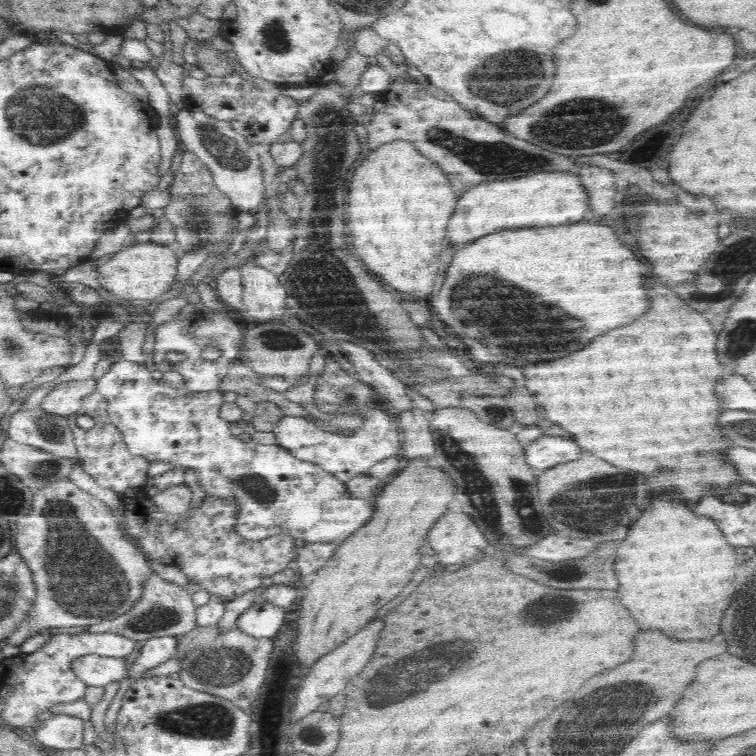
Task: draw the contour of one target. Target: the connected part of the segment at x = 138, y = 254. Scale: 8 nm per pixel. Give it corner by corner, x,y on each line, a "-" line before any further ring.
151,240
146,243
134,242
99,266
99,282
114,297
113,302
118,304
123,305
136,299
152,301
170,291
171,286
177,282
178,263
179,253
172,251
169,245

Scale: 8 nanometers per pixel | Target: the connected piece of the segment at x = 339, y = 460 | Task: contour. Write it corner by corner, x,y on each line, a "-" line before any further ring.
374,405
371,408
366,408
366,410
362,408
362,410
354,410
354,412
340,412
340,415
360,415
364,417
364,423
361,428
352,430
348,434
330,432
330,430
322,432
324,429
316,430
316,428
320,428
320,425
313,420
312,415
288,415
282,417
275,425
276,442
282,448
290,450
296,458
318,464
322,470
334,474
342,482
354,478
356,474
370,470
374,464
384,460
384,458
401,455
402,433
395,414
376,408

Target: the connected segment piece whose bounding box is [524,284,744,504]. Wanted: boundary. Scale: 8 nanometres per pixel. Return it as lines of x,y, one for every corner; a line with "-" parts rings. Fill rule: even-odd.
648,284
648,290
652,306
644,318
594,338
584,350
568,358
526,366
524,374
528,384
525,387
540,408
546,410
542,416
548,416
548,420
568,430
576,438
580,450
594,452
614,466
638,470
646,474
646,478
654,478
652,490
656,490
656,494
674,492
680,496
680,500
696,504
704,496
710,496
710,488
716,494
719,492
717,496
722,496
730,493
734,482
744,484
736,468
724,462
722,454
730,440
722,434
722,426
718,426
718,418
724,408
722,400
718,400
714,394
718,378
724,378
724,370
720,370
712,350
717,333
702,314
688,308
676,294
670,292
670,288
662,284
-
674,406
680,406
680,412
672,412
670,408

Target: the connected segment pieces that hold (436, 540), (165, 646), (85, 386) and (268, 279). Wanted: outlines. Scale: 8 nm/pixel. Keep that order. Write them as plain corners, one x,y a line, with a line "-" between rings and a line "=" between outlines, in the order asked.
462,512
444,514
430,530
426,542
434,548
437,564
444,566
476,560
489,545
475,522
=
157,637
145,641
136,662
128,669
127,676
132,680
141,679
144,672
150,668
162,666
175,656
178,645
175,637
=
92,376
84,380
60,384
43,398
40,409
52,415
68,417
82,406
82,398
95,392
96,385
97,380
=
251,258
237,267
242,273
243,305
249,320
283,322
287,293
279,276
267,268
250,263

